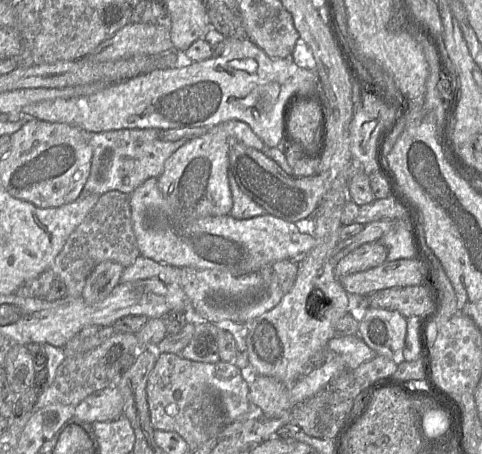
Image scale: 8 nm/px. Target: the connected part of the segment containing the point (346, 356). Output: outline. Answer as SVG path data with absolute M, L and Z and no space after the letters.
M336 335L328 341L327 349L339 354L348 369L355 369L377 355L359 335Z

